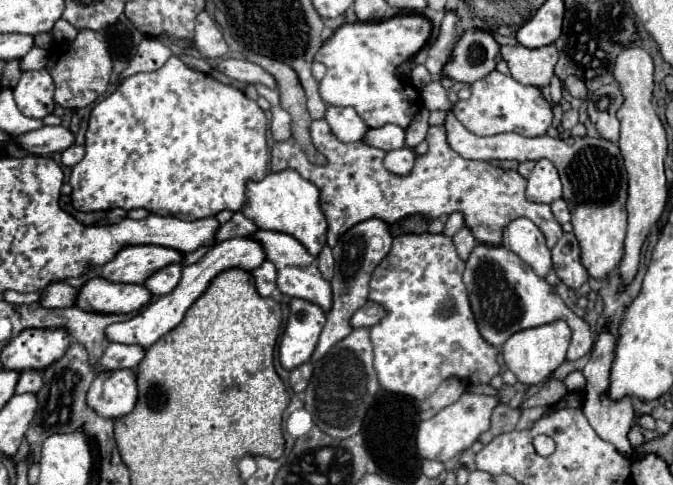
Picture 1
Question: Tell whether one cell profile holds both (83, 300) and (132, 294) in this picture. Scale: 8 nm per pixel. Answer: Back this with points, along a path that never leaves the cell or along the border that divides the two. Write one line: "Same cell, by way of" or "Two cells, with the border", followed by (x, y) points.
Same cell, by way of (102, 289), (126, 302)

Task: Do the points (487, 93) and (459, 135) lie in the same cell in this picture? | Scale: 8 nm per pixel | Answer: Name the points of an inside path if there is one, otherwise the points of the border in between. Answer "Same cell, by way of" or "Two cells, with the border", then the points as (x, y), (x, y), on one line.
Two cells, with the border (454, 103), (453, 112), (458, 121), (476, 135), (492, 136), (512, 132), (532, 138), (547, 134)

